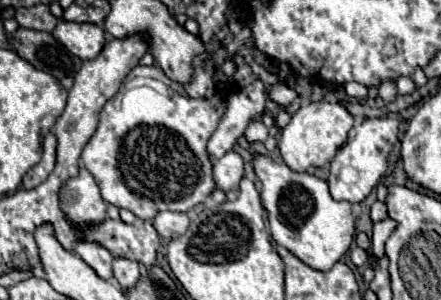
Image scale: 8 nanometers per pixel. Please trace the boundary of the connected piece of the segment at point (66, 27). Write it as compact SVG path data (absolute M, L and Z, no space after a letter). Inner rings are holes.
M60 19L52 35L54 39L58 39L58 43L62 43L70 53L78 55L80 59L94 59L106 43L104 29L94 23L72 23Z

